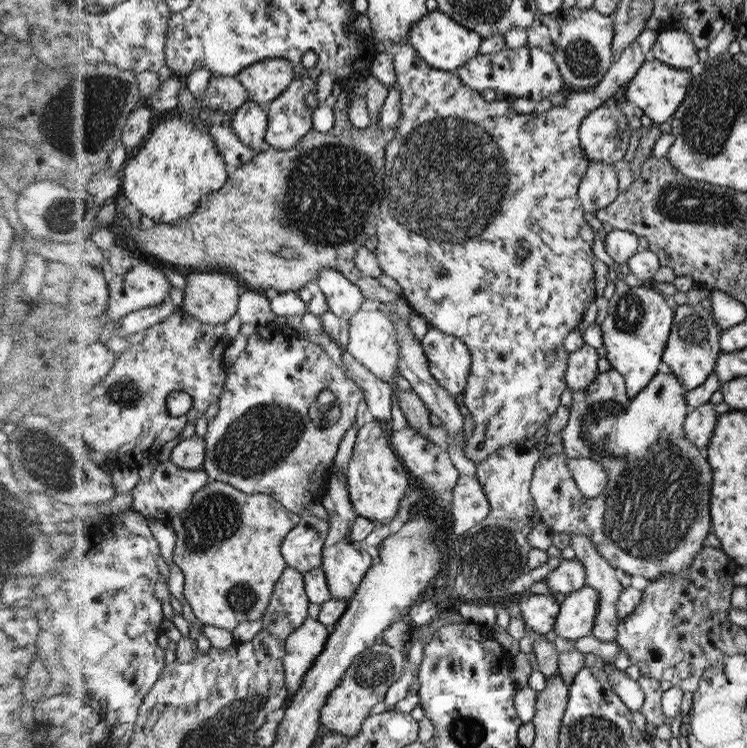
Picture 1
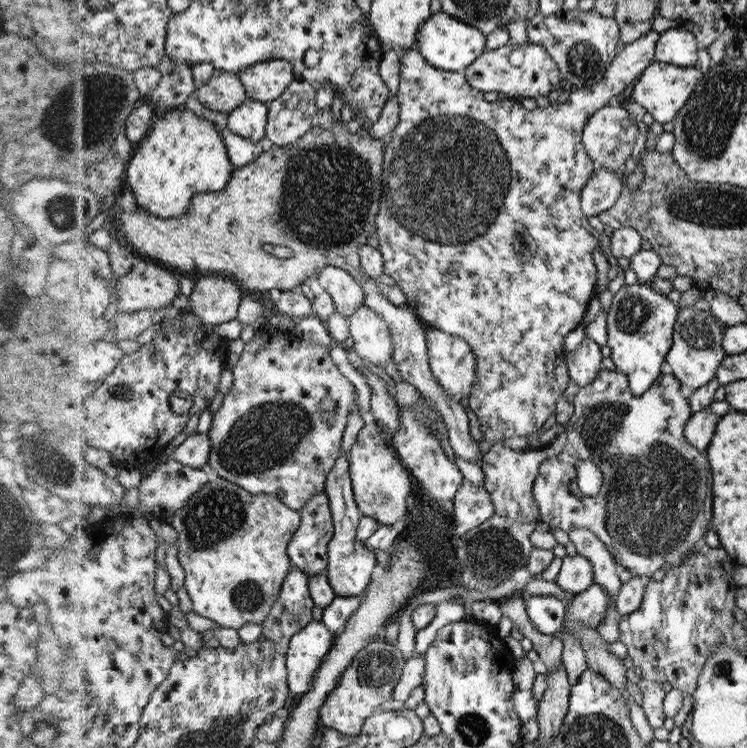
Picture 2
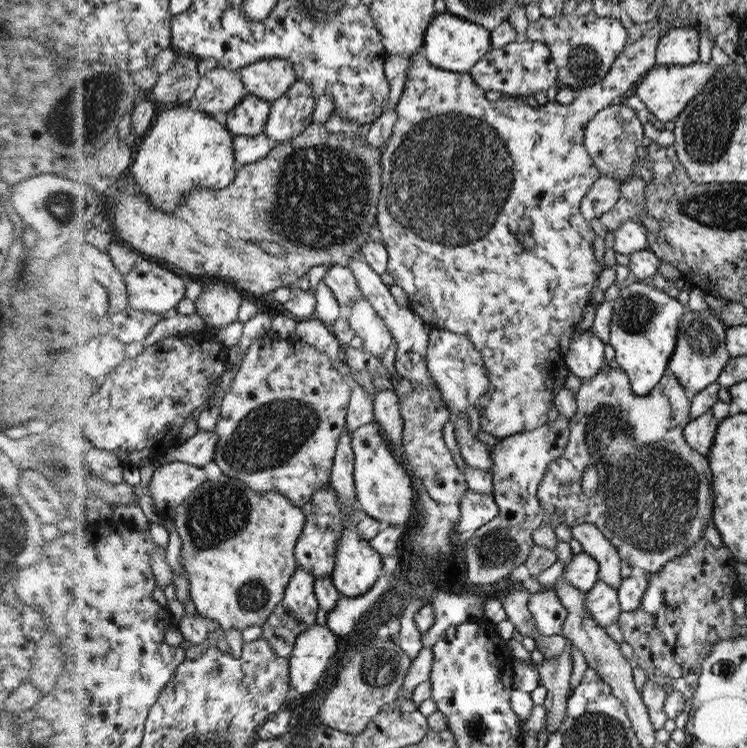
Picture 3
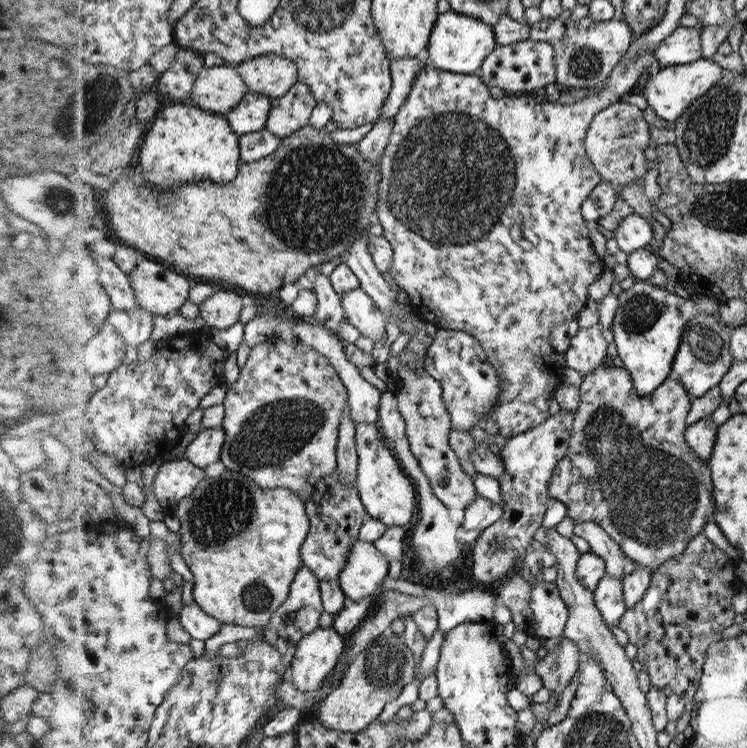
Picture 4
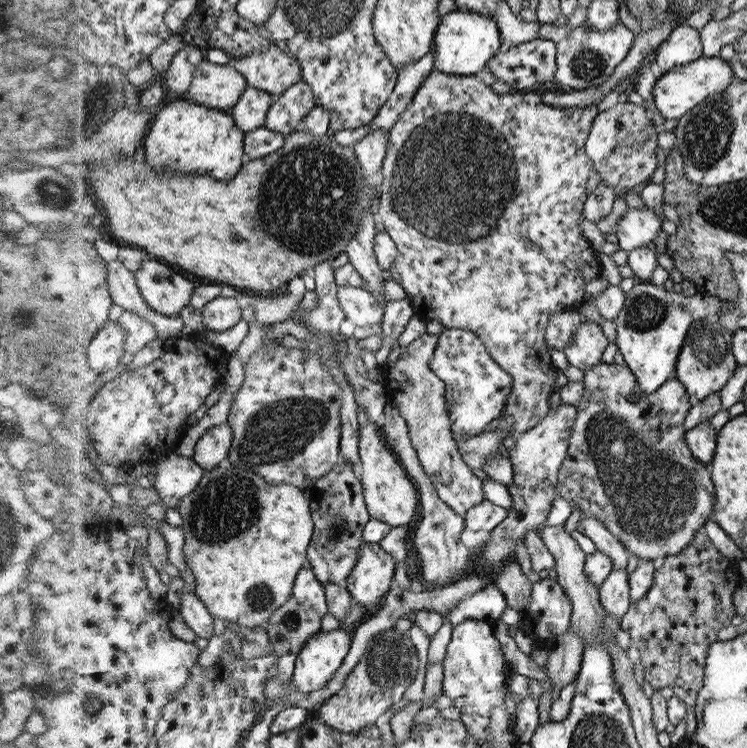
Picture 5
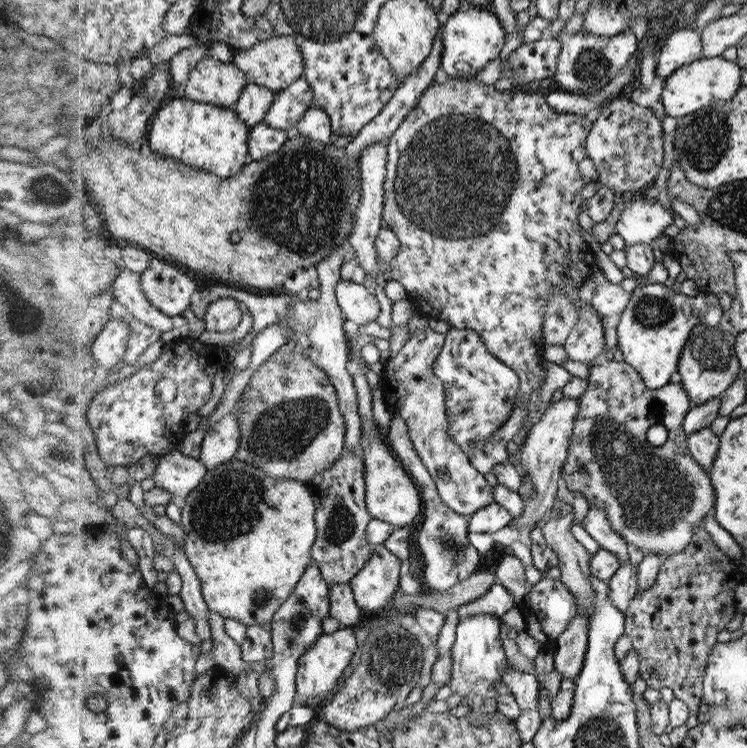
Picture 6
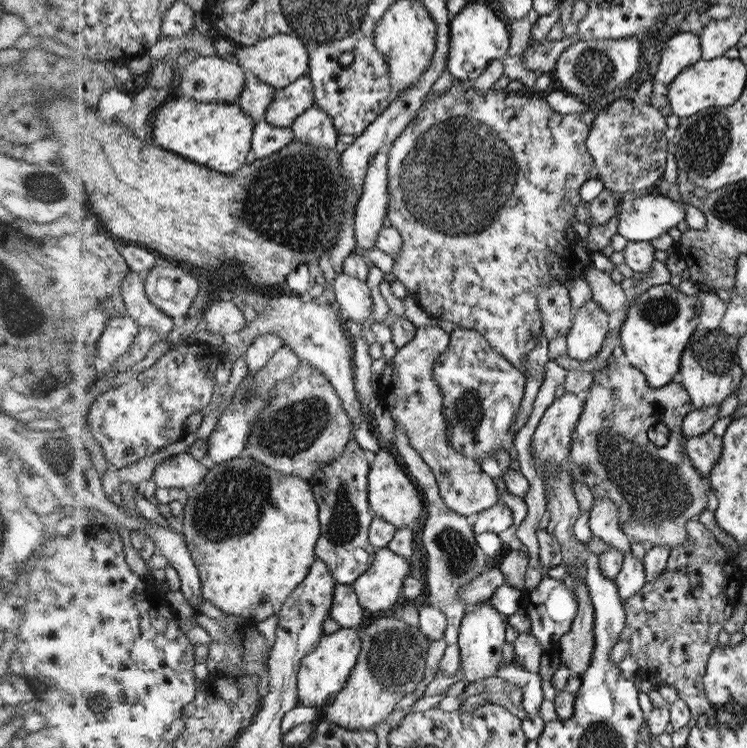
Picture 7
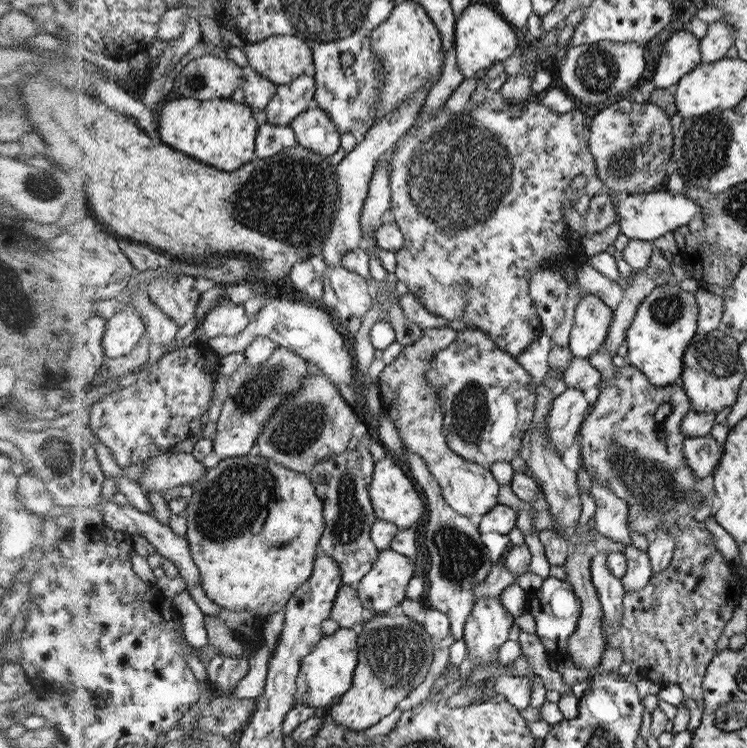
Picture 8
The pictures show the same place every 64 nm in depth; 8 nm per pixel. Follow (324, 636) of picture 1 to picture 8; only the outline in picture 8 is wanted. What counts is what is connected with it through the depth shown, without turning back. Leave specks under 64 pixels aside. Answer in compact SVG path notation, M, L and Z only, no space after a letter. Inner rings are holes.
M341 628L326 636L303 662L298 679L298 704L314 708L332 706L352 687L353 675L357 670L358 629Z

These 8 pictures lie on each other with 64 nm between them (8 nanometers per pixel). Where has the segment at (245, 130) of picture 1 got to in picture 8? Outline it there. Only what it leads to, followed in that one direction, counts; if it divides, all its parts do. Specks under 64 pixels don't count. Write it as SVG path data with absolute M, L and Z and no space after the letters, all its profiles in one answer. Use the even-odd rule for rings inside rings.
M249 69L246 73L246 82L243 86L245 103L248 106L267 111L269 104L277 95L279 85L262 76L257 70Z

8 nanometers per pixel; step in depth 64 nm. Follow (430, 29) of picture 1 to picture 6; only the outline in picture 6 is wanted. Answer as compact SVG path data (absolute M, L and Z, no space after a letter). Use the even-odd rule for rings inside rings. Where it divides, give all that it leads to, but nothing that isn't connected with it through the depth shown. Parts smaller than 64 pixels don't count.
M464 5L452 14L446 24L440 28L442 54L440 70L450 77L475 78L477 72L484 70L486 65L499 57L506 44L505 29L494 12L478 6Z

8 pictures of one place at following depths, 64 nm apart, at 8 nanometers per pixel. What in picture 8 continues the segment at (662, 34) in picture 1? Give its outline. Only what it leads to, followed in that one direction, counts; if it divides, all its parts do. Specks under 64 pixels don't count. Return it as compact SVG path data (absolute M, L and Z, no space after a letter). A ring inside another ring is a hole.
M690 30L673 33L663 46L663 53L652 76L656 89L677 85L685 74L703 62L700 60L700 49L701 40Z

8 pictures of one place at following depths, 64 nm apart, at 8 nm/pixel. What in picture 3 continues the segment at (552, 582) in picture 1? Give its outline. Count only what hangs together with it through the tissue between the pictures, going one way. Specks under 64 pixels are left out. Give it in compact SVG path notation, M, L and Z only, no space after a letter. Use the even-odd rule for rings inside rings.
M575 554L565 566L563 578L568 584L573 584L574 588L588 593L598 582L599 566L589 554Z

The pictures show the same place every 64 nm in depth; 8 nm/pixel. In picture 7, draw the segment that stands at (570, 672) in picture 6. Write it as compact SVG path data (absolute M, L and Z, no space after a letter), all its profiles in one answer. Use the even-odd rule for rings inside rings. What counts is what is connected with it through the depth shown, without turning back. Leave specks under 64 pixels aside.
M568 574L564 582L572 587L578 602L578 612L572 630L566 632L559 642L560 661L566 669L572 671L574 675L586 672L592 664L592 654L594 654L594 624L596 624L597 610L594 609L593 598L590 597L590 590L585 584L575 584L571 574Z

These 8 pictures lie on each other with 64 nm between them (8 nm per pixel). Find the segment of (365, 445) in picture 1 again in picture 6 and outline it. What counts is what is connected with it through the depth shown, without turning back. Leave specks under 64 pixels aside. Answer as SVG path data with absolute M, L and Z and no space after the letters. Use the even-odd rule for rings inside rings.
M363 360L364 368L358 368L353 374L353 385L357 392L358 412L361 418L362 433L370 441L368 446L362 446L365 461L365 500L368 502L368 511L372 514L372 518L390 523L394 527L406 526L410 522L414 522L414 518L423 512L422 502L420 502L421 494L416 490L417 486L412 484L412 480L406 476L405 468L400 466L400 462L390 454L390 450L382 444L382 440L378 438L376 432L376 424L372 420L372 389L366 381L364 370L368 364Z

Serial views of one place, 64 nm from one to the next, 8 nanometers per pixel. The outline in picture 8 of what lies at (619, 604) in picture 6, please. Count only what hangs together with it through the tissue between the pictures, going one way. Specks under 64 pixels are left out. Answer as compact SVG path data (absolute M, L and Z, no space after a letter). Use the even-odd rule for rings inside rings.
M633 544L623 550L626 557L626 572L619 578L625 587L625 593L640 590L654 576L647 553Z

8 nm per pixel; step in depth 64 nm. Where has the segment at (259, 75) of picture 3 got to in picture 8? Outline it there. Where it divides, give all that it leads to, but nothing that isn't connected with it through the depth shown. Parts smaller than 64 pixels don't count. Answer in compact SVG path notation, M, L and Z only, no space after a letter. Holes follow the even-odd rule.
M276 35L245 46L249 69L257 70L275 84L292 84L302 75L313 72L314 50L296 35Z

